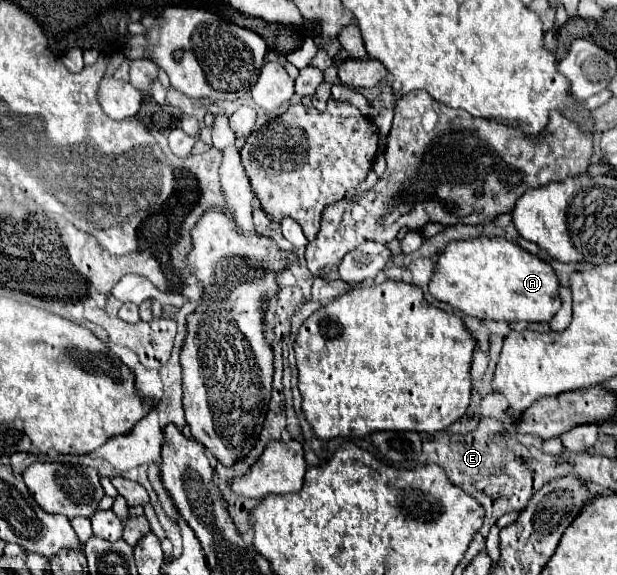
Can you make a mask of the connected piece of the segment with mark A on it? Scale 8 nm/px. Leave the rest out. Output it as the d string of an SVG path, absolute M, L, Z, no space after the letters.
M504 237L448 243L448 247L438 255L428 289L438 301L482 321L550 321L560 307L554 269L540 257Z

